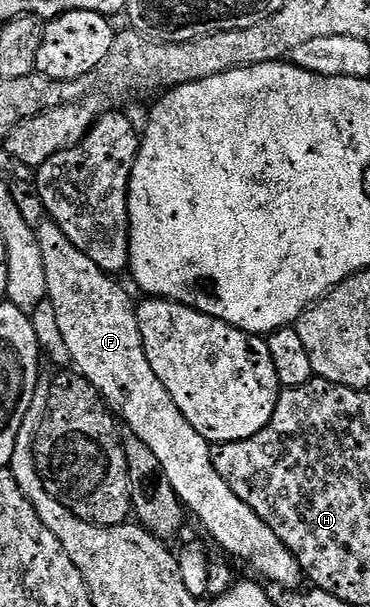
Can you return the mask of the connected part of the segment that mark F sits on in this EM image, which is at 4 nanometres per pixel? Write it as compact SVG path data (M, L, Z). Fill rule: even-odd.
M43 220L37 223L36 231L47 274L48 305L54 309L54 322L74 361L73 369L98 389L120 418L122 413L121 421L130 425L129 433L142 438L144 444L156 452L156 460L160 460L160 468L164 468L164 476L168 476L183 507L202 521L203 528L228 553L243 558L259 570L267 583L275 582L286 586L282 588L287 591L297 591L303 585L304 575L296 556L282 543L280 536L232 492L224 476L216 472L211 443L184 420L180 408L176 408L170 393L160 384L156 372L152 372L152 364L148 364L144 352L135 303L130 303L129 296L114 283L117 281L88 260L56 223Z

